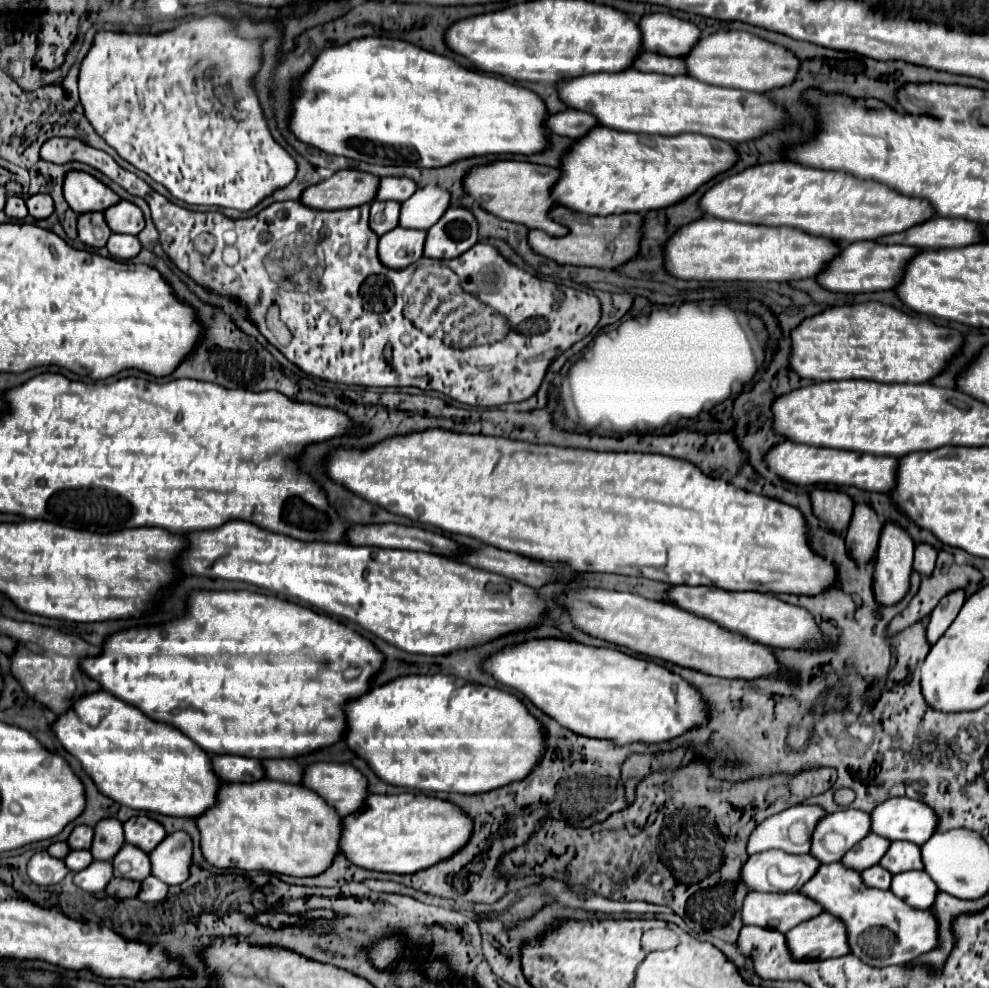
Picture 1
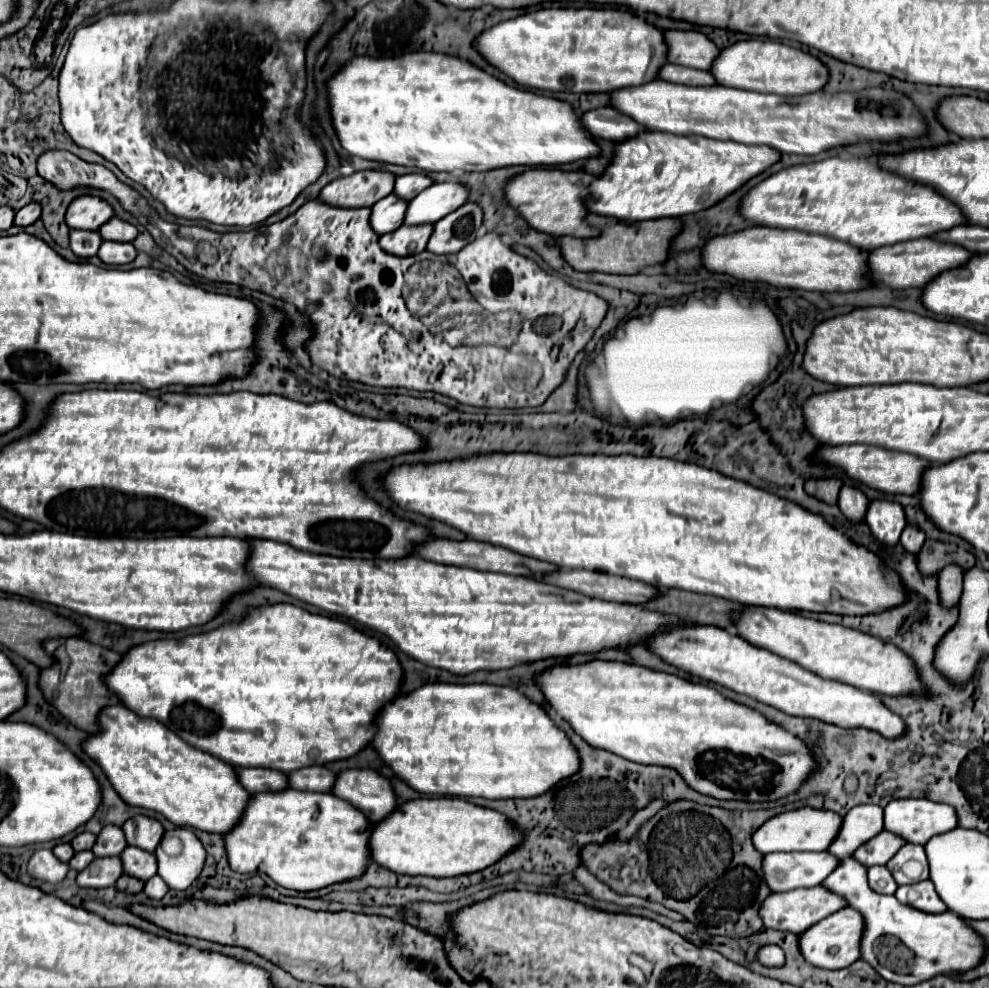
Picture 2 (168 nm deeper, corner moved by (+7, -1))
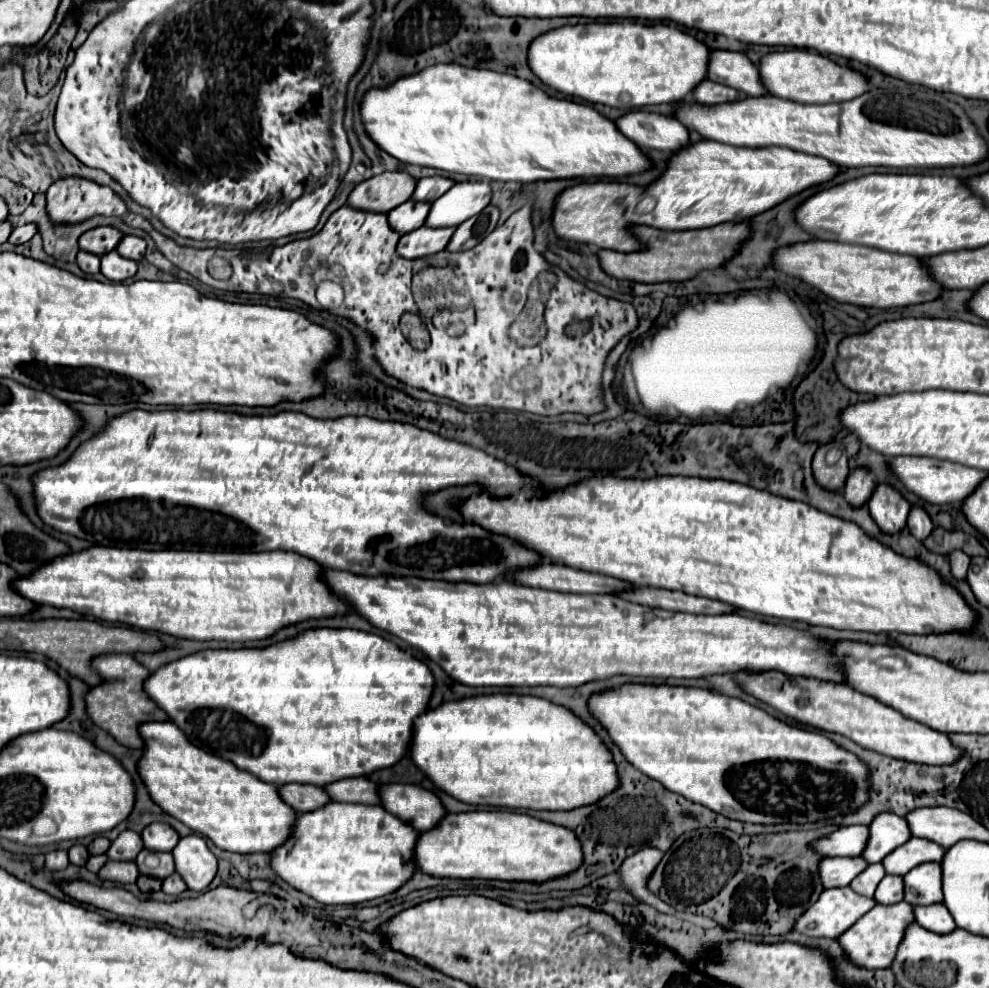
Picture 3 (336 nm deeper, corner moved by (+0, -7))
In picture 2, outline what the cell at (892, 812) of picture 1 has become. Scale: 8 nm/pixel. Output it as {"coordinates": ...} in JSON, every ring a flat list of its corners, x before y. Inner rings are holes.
{"coordinates":[[895,799,885,807,885,829,915,845,925,845,933,835,959,827,951,805,929,799]]}

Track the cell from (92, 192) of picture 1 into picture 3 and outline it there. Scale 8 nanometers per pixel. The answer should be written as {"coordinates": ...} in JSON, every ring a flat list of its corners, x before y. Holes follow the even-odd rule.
{"coordinates":[[108,225,94,227,88,233,80,235,80,249,96,253,96,255,104,255,104,253,116,249,120,237,122,237,122,233,116,227,108,227]]}

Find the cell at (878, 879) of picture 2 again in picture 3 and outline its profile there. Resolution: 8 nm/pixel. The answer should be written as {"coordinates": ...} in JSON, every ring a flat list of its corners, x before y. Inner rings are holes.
{"coordinates":[[886,875,886,877,878,883,878,889,876,889,874,899,876,899,880,905,900,903,900,901,904,899,904,883,902,883,902,877]]}

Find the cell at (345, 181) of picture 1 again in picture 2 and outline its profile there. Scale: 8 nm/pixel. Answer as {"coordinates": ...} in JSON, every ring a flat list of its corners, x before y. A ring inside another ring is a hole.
{"coordinates":[[359,171,331,181,321,191,321,201,333,207,373,207,379,199,393,193,395,175,387,171]]}

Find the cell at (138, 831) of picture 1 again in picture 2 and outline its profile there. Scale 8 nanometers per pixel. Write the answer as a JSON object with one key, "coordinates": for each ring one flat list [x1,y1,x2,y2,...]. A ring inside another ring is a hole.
{"coordinates":[[145,815,131,817,123,825,123,831,129,845,135,845,145,851,155,851,155,847,163,839,163,825,157,819]]}

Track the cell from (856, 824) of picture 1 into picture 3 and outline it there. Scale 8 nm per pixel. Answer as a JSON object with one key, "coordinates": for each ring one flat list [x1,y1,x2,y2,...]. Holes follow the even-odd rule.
{"coordinates":[[894,813,876,815,868,829,870,829,868,847,864,849,862,855,864,859,868,859,868,863,882,861,890,851,894,851,898,845,910,839,908,823,904,821,904,817,898,817]]}

